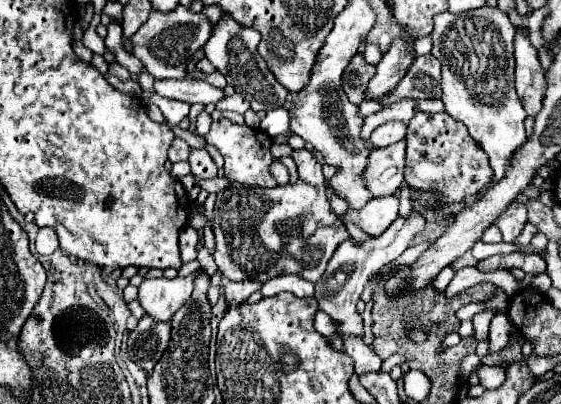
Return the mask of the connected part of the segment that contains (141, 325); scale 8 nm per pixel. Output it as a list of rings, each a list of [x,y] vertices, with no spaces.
[[[144,315],[138,321],[138,327],[130,331],[128,337],[128,355],[146,371],[150,373],[158,359],[162,357],[164,349],[170,343],[170,329],[168,321],[156,323],[150,315]]]

